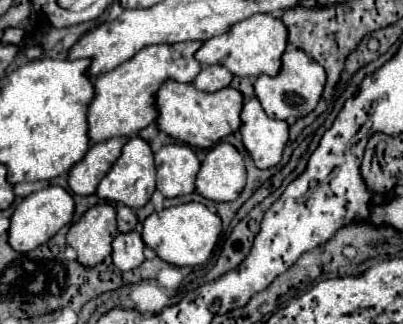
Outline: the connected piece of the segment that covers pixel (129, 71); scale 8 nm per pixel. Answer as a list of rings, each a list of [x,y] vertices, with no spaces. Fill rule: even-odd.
[[[184,41],[184,43],[160,43],[140,49],[132,59],[124,61],[116,69],[94,79],[96,97],[88,107],[90,123],[90,141],[100,143],[118,135],[136,137],[144,127],[158,119],[156,93],[164,81],[174,79],[180,83],[192,83],[200,73],[202,65],[194,59],[194,53],[200,49],[202,41]]]

